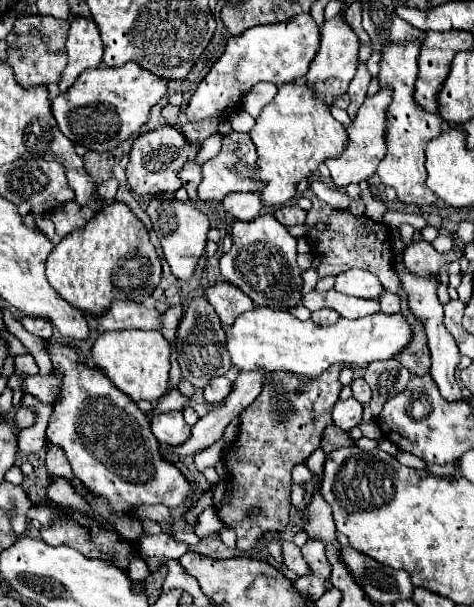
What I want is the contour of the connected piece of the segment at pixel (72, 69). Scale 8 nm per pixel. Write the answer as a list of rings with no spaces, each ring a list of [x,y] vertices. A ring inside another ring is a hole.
[[[73,18],[69,36],[67,36],[67,54],[69,64],[59,80],[59,90],[67,92],[75,78],[87,70],[101,66],[103,58],[103,42],[99,36],[99,28],[93,20],[85,18]]]

